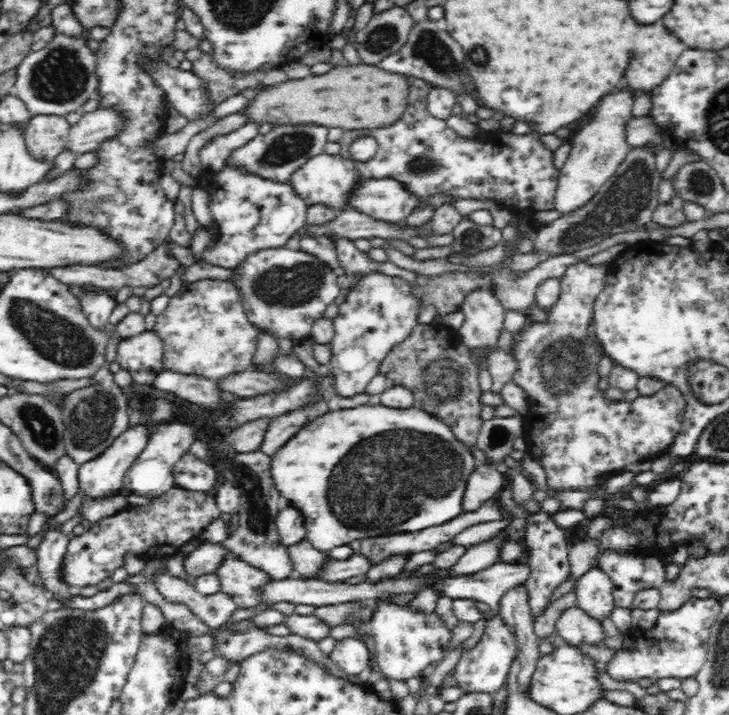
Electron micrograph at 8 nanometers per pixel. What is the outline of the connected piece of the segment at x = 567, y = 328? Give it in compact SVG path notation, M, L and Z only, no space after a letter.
M588 259L568 265L559 276L560 290L556 295L555 301L544 308L546 313L544 322L542 322L542 320L534 320L528 316L528 320L526 320L524 326L522 326L520 330L512 332L512 336L510 336L512 340L510 340L510 346L508 346L508 354L511 356L511 359L516 362L516 372L512 374L511 382L518 385L520 390L523 390L528 404L528 411L522 414L522 438L526 442L527 452L532 456L534 462L540 464L540 468L544 470L548 487L551 489L588 489L589 487L595 486L600 480L611 477L612 474L625 471L625 469L628 468L628 466L632 466L632 464L650 461L652 460L652 456L660 456L660 452L662 452L662 454L668 452L684 427L682 424L686 414L686 397L684 397L684 393L673 384L668 383L652 394L640 394L637 398L634 398L634 400L626 400L624 398L614 399L610 396L606 396L608 389L604 390L604 386L600 386L599 380L601 378L598 366L600 366L600 359L604 358L605 352L603 344L599 341L594 329L594 306L598 293L606 284L611 267L612 262L594 264L594 262L588 262Z

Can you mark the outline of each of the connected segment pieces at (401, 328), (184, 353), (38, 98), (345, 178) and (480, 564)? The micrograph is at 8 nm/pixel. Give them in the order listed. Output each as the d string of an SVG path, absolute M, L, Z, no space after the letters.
M369 272L362 273L346 292L336 316L331 318L333 337L329 342L331 357L328 366L337 394L351 397L364 392L368 382L379 373L384 357L402 344L420 324L418 316L426 304L412 288L404 278Z
M222 278L182 282L181 290L170 297L167 308L157 316L153 330L163 342L164 367L214 380L252 368L251 356L259 336L243 311L236 287Z
M55 30L52 38L41 47L30 49L24 58L13 68L13 93L24 103L31 116L53 114L64 117L69 112L81 111L83 105L99 91L98 68L99 55L88 46L89 30L80 30L80 34L64 34Z
M320 153L307 158L300 166L297 166L289 176L289 183L294 190L306 200L307 204L320 202L328 203L335 208L343 208L343 194L351 187L355 178L360 175L354 168L350 159L339 154Z
M507 536L490 539L487 542L466 548L464 554L451 567L450 576L480 572L482 568L486 568L486 566L500 560L498 556L499 548L506 540L508 540Z

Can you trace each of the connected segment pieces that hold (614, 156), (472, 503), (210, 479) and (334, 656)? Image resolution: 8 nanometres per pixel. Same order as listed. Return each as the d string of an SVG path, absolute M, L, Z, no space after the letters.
M628 92L610 94L608 98L604 98L604 102L600 102L596 120L584 126L574 136L572 152L561 168L555 192L555 209L558 212L570 212L585 205L615 173L616 167L631 149L625 141L624 124L632 117L632 98Z
M476 464L466 478L466 488L462 496L464 511L478 510L487 501L496 500L498 489L504 486L505 476L487 464Z
M189 451L176 462L173 474L182 489L212 492L216 488L216 468Z
M352 637L336 640L330 650L328 663L346 675L357 675L367 669L369 649L361 640Z

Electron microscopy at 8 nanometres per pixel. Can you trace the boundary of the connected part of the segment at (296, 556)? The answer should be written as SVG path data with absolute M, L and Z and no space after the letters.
M308 539L287 547L293 564L294 575L304 579L324 579L332 559L324 552L310 544Z

